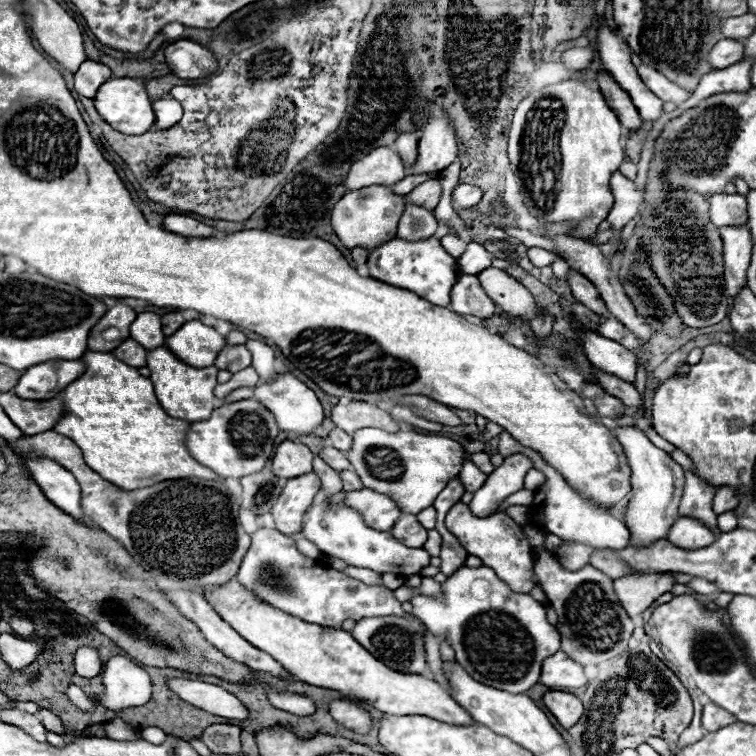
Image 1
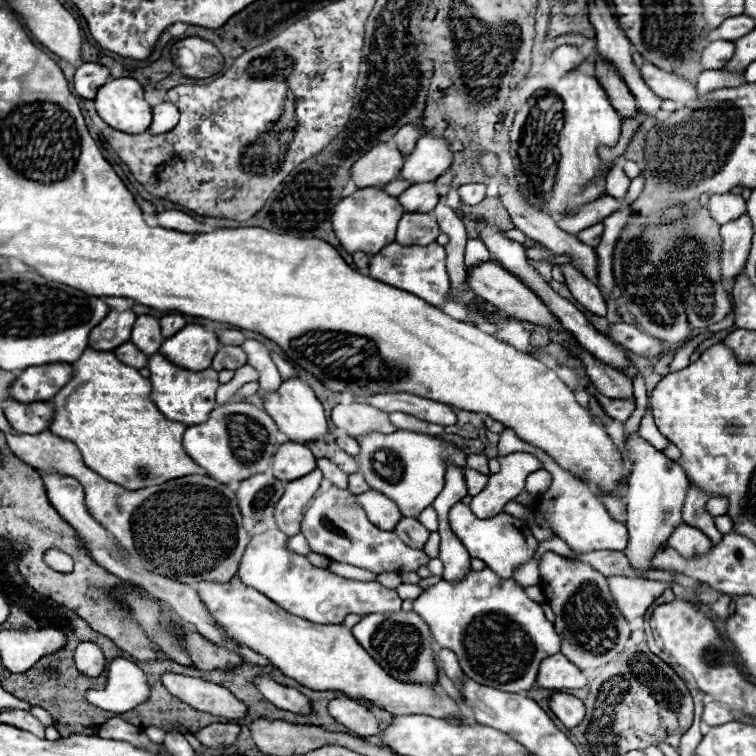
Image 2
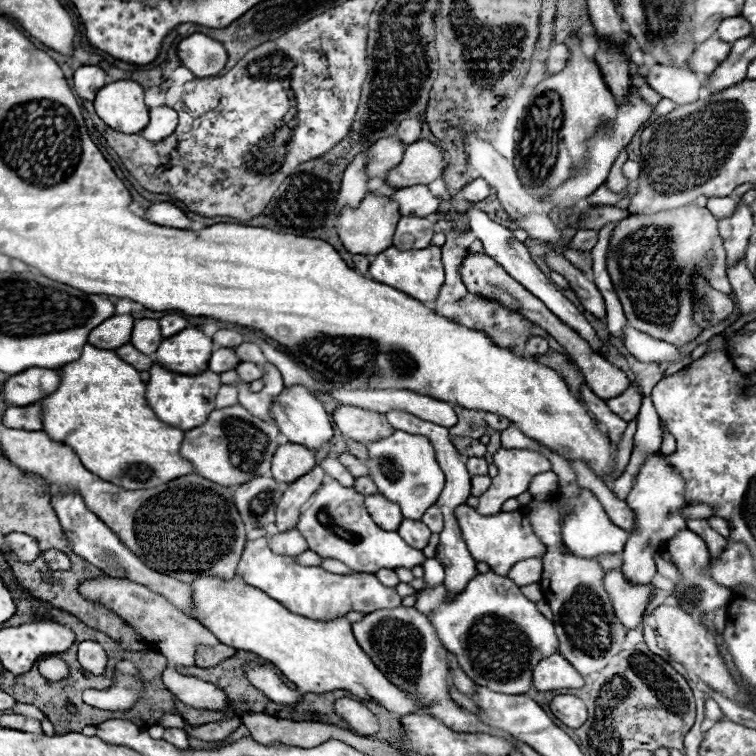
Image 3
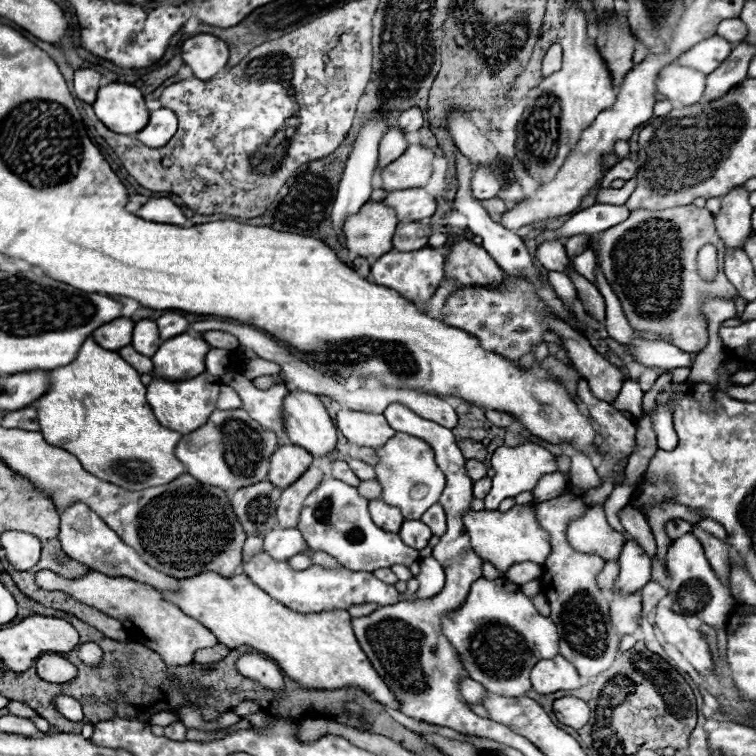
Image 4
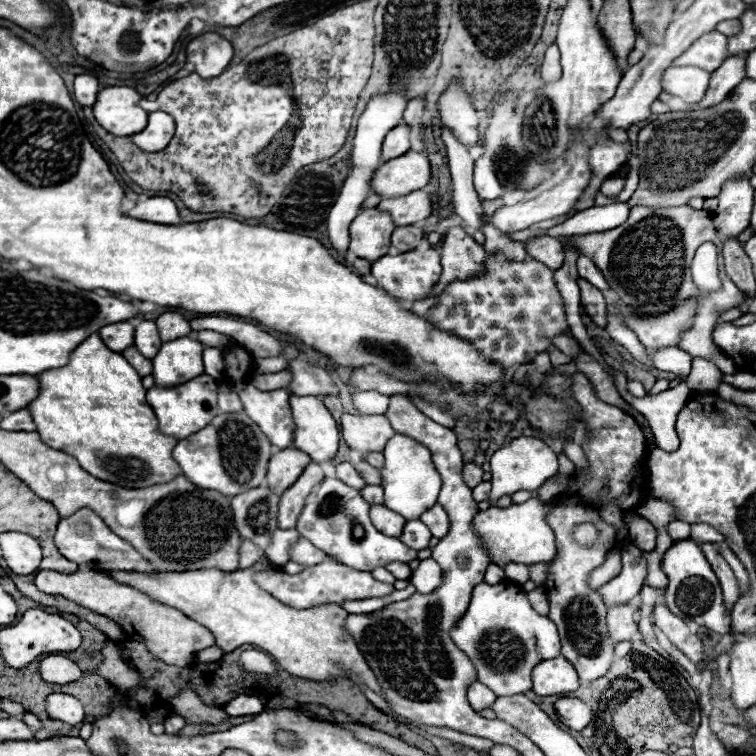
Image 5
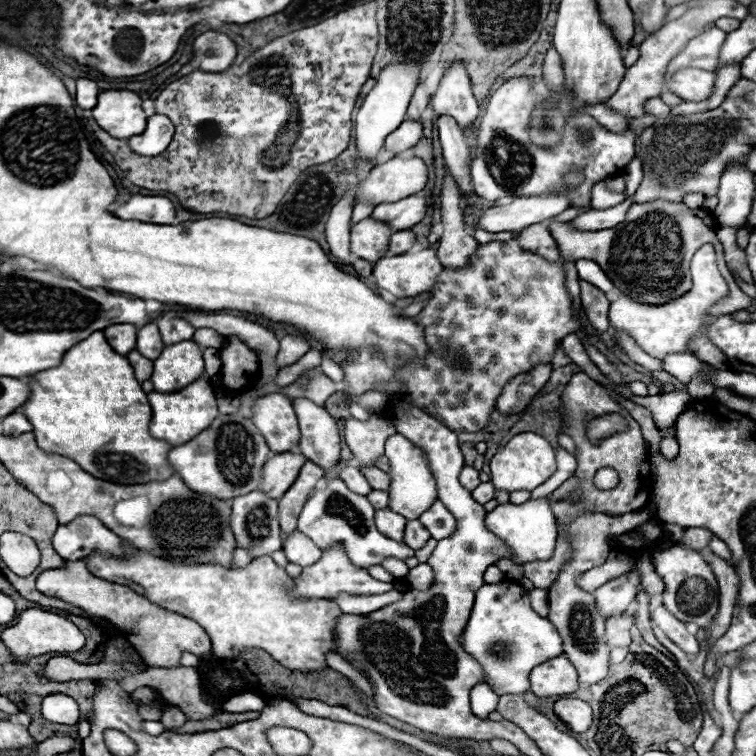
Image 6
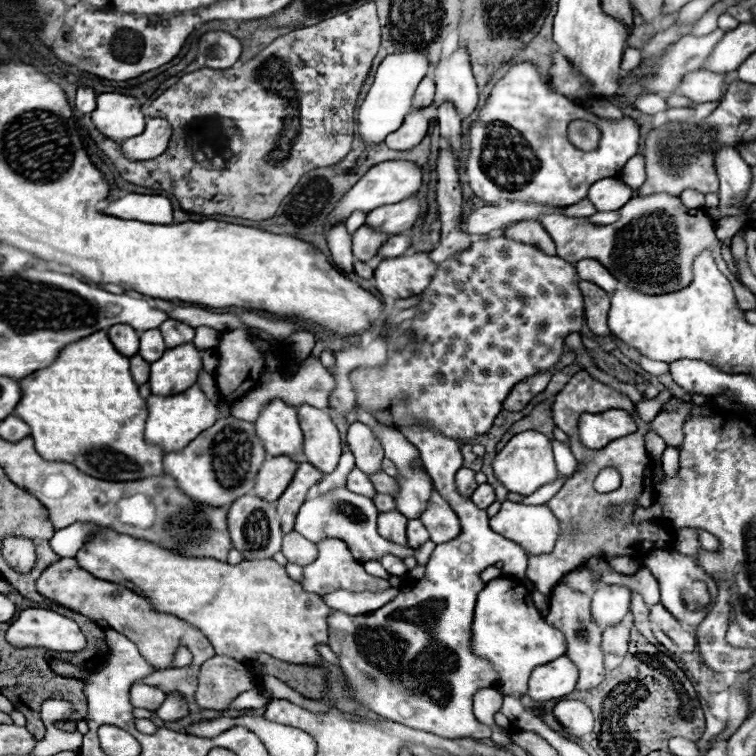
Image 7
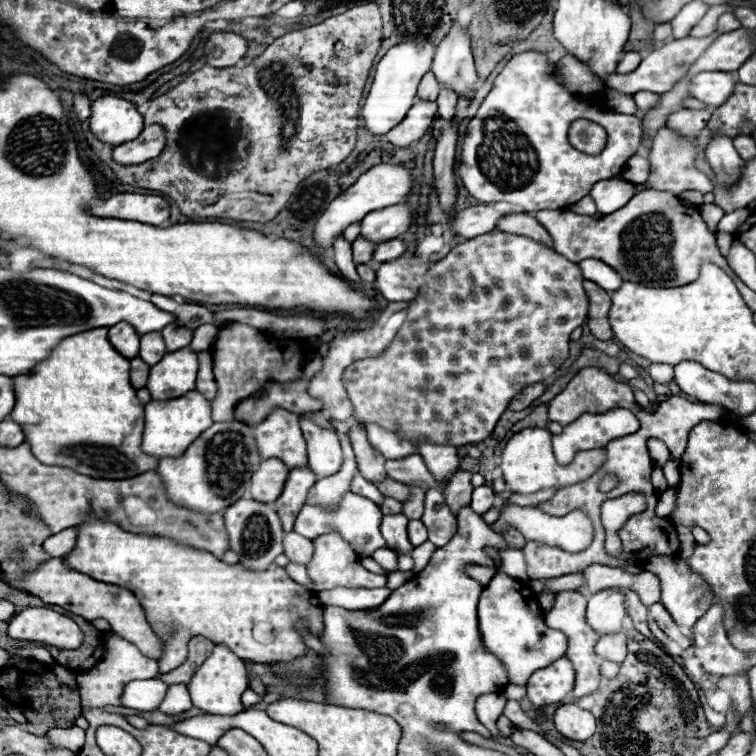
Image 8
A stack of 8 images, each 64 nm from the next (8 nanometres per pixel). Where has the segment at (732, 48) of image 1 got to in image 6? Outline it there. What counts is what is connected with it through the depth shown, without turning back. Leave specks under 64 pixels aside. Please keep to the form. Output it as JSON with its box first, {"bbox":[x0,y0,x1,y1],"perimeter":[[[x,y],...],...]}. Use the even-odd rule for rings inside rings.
{"bbox":[666,28,726,76],"perimeter":[[[710,28],[700,36],[692,38],[692,42],[688,42],[688,46],[668,64],[666,76],[672,74],[672,70],[680,70],[684,66],[700,66],[704,70],[716,70],[724,40],[726,40],[726,32],[718,28]]]}

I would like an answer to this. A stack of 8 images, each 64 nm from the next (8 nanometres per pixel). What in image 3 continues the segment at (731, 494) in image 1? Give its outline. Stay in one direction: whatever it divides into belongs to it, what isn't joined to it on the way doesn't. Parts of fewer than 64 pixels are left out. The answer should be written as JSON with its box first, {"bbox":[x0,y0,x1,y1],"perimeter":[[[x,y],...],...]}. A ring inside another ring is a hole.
{"bbox":[682,504,714,518],"perimeter":[[[696,504],[696,506],[686,506],[684,510],[682,510],[682,516],[684,518],[710,518],[710,516],[714,516],[714,506],[710,506],[710,504]]]}

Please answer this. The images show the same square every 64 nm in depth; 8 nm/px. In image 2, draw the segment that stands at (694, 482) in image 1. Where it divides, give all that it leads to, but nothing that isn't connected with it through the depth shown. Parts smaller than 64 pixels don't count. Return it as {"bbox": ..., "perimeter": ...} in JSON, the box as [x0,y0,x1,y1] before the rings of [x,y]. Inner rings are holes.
{"bbox":[682,486,720,544],"perimeter":[[[690,486],[688,496],[684,500],[684,508],[682,508],[682,518],[684,518],[684,522],[704,530],[708,534],[708,538],[712,538],[712,544],[716,544],[716,542],[720,542],[720,532],[714,526],[714,516],[706,512],[708,498],[710,496],[704,494],[700,488]]]}

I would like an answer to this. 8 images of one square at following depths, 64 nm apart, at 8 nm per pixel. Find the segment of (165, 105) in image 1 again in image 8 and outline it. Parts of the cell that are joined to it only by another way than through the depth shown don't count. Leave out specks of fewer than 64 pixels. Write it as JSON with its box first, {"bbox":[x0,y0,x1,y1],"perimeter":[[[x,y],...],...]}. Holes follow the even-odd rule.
{"bbox":[114,124,166,166],"perimeter":[[[150,124],[142,130],[142,134],[134,140],[118,144],[114,148],[114,160],[130,166],[136,162],[146,162],[162,154],[166,146],[166,128],[162,124]]]}

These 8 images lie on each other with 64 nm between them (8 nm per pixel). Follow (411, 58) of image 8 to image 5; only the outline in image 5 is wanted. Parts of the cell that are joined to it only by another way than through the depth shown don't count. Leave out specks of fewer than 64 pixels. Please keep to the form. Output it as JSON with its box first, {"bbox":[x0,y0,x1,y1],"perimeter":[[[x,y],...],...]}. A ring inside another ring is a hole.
{"bbox":[328,90,408,252],"perimeter":[[[392,90],[388,94],[380,94],[380,96],[372,98],[368,102],[364,114],[358,118],[358,130],[356,130],[356,138],[354,138],[354,148],[352,148],[352,166],[338,192],[338,200],[334,202],[332,210],[328,212],[328,236],[336,250],[342,250],[342,252],[348,250],[348,240],[350,240],[348,226],[350,226],[352,218],[356,218],[362,202],[370,194],[368,184],[374,176],[374,170],[380,166],[380,146],[384,142],[384,134],[388,134],[388,130],[392,130],[392,126],[398,126],[402,122],[402,112],[404,112],[406,102],[408,100],[402,94],[396,94],[396,90]]]}

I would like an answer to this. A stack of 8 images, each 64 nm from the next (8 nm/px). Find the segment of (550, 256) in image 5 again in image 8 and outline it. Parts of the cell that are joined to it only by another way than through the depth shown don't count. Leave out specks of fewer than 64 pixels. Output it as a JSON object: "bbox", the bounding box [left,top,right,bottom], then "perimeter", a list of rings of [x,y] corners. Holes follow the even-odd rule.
{"bbox":[498,212,552,248],"perimeter":[[[516,212],[516,214],[508,214],[504,216],[498,226],[498,230],[508,232],[508,234],[516,234],[516,236],[526,236],[532,238],[548,248],[552,248],[552,238],[548,236],[548,232],[536,222],[536,218],[532,214],[526,212]]]}

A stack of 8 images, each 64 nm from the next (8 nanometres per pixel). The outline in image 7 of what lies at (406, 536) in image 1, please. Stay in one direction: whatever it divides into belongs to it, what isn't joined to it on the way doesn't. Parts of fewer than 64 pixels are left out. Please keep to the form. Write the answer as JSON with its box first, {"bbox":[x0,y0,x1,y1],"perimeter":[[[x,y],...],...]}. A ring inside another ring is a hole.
{"bbox":[406,520,430,548],"perimeter":[[[410,520],[410,522],[408,522],[408,532],[406,532],[406,536],[408,536],[408,546],[412,546],[412,548],[420,548],[424,542],[430,540],[428,530],[422,526],[420,520]]]}

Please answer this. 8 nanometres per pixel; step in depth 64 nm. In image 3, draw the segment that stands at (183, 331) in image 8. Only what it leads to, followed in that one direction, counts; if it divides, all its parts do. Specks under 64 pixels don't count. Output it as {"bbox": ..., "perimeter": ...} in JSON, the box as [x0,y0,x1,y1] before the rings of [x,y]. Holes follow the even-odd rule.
{"bbox":[162,314,188,338],"perimeter":[[[166,314],[164,316],[164,330],[162,330],[162,336],[164,338],[170,338],[174,334],[178,334],[180,330],[184,330],[188,326],[186,318],[178,316],[178,314]]]}

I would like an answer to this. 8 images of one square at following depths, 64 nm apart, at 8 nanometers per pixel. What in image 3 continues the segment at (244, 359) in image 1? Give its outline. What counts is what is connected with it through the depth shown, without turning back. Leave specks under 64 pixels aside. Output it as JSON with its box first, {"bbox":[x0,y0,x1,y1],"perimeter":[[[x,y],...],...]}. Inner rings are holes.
{"bbox":[210,348,242,374],"perimeter":[[[218,348],[210,358],[210,370],[216,370],[218,374],[224,370],[234,370],[242,360],[238,358],[234,348]]]}

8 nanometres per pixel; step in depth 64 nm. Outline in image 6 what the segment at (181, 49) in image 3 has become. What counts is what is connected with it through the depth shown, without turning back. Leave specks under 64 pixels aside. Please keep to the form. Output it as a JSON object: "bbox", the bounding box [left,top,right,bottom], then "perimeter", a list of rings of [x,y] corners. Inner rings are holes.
{"bbox":[192,32,236,72],"perimeter":[[[206,32],[192,42],[192,58],[198,62],[198,70],[224,72],[236,58],[236,44],[220,32]]]}

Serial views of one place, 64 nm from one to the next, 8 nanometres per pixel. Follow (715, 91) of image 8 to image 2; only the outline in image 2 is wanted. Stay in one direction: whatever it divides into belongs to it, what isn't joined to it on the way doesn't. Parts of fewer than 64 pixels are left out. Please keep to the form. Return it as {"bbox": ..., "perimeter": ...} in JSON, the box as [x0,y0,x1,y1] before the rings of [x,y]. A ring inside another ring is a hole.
{"bbox":[640,64,696,104],"perimeter":[[[642,64],[640,72],[642,72],[644,82],[652,88],[652,92],[664,100],[674,100],[678,104],[686,104],[688,100],[696,98],[694,84],[690,84],[674,74],[668,74],[652,64]]]}

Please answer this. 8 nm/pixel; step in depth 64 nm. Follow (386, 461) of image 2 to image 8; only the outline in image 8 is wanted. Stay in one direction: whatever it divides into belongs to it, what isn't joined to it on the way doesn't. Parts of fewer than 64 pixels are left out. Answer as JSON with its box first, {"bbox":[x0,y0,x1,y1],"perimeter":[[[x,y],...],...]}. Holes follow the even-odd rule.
{"bbox":[366,423,426,518],"perimeter":[[[368,423],[366,432],[368,440],[372,440],[372,446],[386,458],[386,460],[402,460],[410,454],[416,454],[416,446],[410,440],[404,440],[402,436],[384,430],[378,424]],[[410,486],[410,496],[408,496],[408,500],[402,502],[402,514],[406,518],[422,518],[424,494],[426,494],[426,490],[422,490],[418,486]]]}

